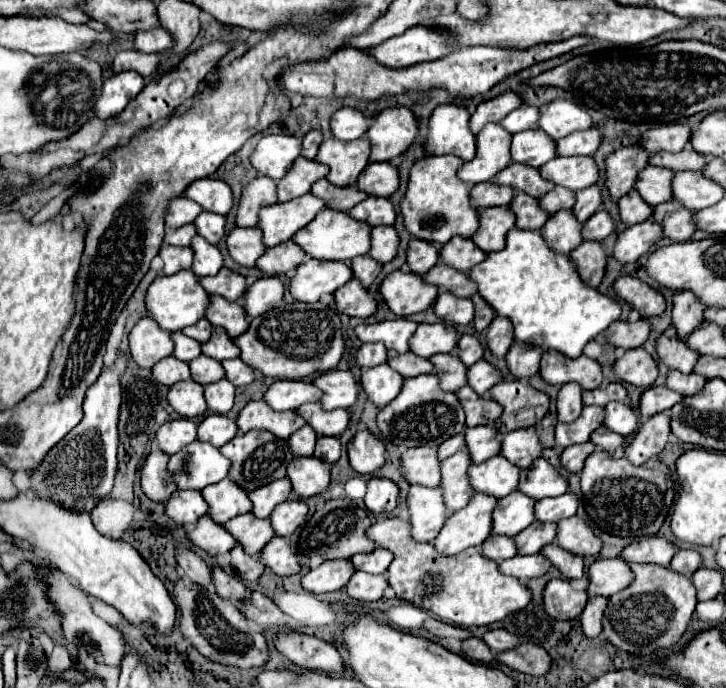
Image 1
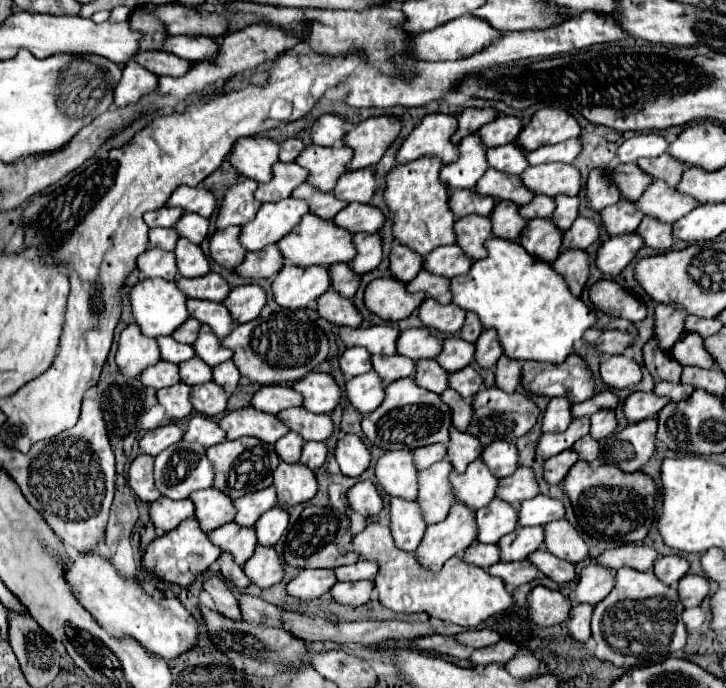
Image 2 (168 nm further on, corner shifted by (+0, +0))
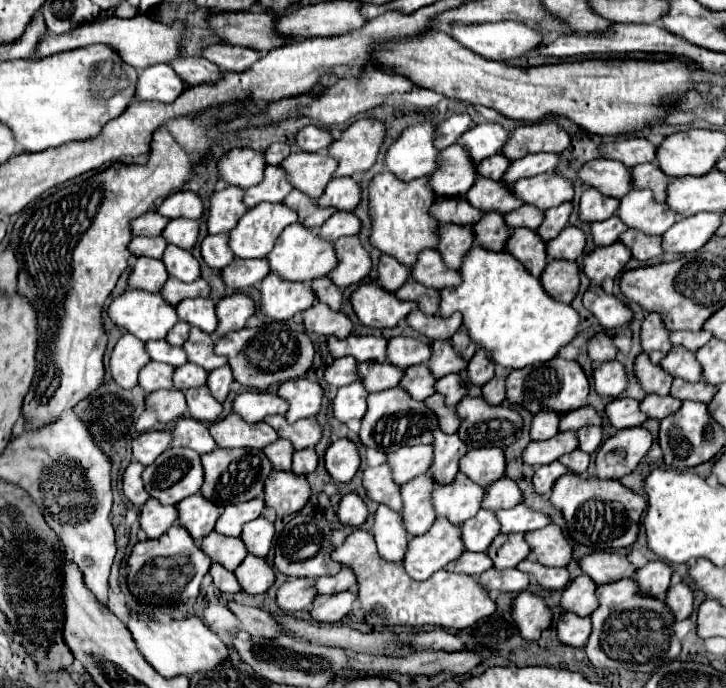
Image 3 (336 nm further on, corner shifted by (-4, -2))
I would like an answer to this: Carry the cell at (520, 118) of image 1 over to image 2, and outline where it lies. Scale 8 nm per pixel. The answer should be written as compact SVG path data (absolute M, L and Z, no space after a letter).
M497 115L493 121L485 123L477 135L481 139L481 145L491 149L491 147L499 147L505 143L513 143L517 139L517 133L521 131L521 121L517 117L509 117L509 115Z

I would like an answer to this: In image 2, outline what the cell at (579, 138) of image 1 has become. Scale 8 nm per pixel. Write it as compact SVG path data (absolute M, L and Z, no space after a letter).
M569 139L565 143L545 145L527 153L527 163L531 167L543 163L573 163L573 159L581 153L581 139Z

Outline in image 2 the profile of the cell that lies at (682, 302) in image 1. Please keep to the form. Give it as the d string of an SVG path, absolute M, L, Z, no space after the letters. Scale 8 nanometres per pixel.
M659 303L655 307L655 327L653 327L653 337L659 341L659 349L669 351L673 343L683 335L681 327L685 323L685 313L679 307L669 307Z

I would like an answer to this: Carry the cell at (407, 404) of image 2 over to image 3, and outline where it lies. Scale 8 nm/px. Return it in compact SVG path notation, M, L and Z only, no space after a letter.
M393 387L381 393L373 393L367 397L367 403L369 403L369 409L359 429L359 437L365 447L373 447L383 453L393 453L393 449L401 449L403 445L433 443L433 431L439 429L437 415L423 401L413 401L413 397L405 393L405 389Z

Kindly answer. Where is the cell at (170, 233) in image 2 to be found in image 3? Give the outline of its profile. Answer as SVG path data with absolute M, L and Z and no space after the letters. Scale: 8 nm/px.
M139 235L135 237L129 247L131 247L131 253L135 253L137 257L141 255L149 255L149 257L157 257L161 259L161 253L165 251L169 243L165 243L165 237L163 235L157 235L157 237L145 237L145 235Z

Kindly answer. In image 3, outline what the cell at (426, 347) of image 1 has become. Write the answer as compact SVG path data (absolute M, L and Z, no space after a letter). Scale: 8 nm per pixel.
M393 337L389 339L387 361L397 367L411 367L429 361L429 345L413 337Z

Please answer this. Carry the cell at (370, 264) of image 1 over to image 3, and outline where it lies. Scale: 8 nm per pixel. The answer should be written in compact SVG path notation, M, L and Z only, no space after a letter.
M319 277L317 281L311 281L311 287L317 293L317 301L327 303L333 311L341 309L343 293L341 289L337 289L337 285L333 285L333 281L329 281L329 277Z

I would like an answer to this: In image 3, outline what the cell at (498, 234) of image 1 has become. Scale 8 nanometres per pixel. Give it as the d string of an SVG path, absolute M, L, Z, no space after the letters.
M447 223L447 225L441 225L439 235L441 235L441 243L437 245L437 251L441 253L445 265L451 269L459 269L465 253L469 253L469 249L475 243L473 227Z

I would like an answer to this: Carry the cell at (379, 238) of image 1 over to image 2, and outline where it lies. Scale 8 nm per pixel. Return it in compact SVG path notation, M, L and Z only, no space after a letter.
M355 233L353 235L353 247L357 251L353 261L349 263L353 273L361 275L361 273L373 271L381 263L383 251L381 251L379 235L373 235L373 233Z

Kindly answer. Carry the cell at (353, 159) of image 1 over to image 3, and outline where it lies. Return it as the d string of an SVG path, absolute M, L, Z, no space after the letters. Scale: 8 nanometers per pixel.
M295 149L281 163L281 167L289 173L289 181L295 189L305 195L319 199L325 191L325 185L333 179L337 171L337 159L329 157L327 151L301 151Z

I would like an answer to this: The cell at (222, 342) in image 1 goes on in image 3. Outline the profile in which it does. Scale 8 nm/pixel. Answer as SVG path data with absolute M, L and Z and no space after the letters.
M191 327L191 335L189 335L187 343L183 345L183 349L187 351L187 357L191 363L197 363L203 369L213 371L217 367L227 365L227 357L219 357L213 353L213 345L215 343L213 343L209 333L205 333L197 327Z

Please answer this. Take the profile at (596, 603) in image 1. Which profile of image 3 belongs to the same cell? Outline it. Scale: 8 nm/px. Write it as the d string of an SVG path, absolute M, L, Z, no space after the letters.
M565 613L557 621L557 637L565 645L585 647L589 633L591 633L591 617L577 617L575 613Z

